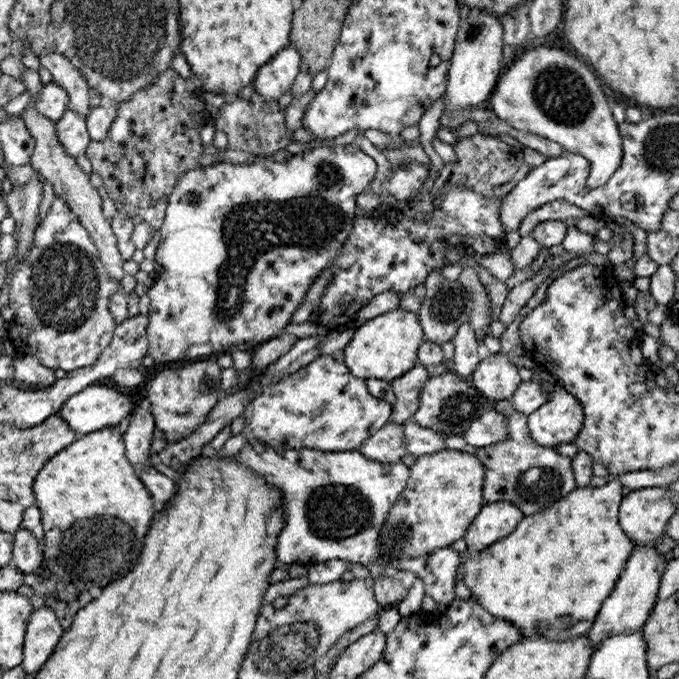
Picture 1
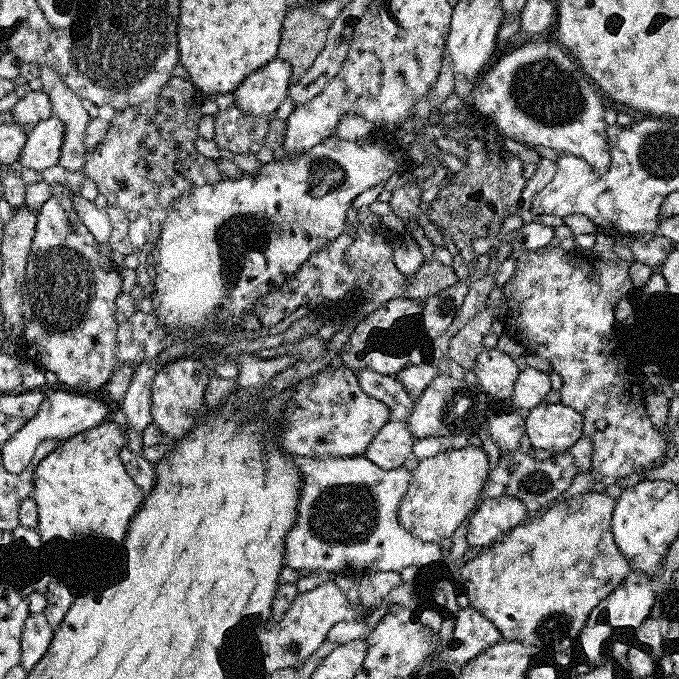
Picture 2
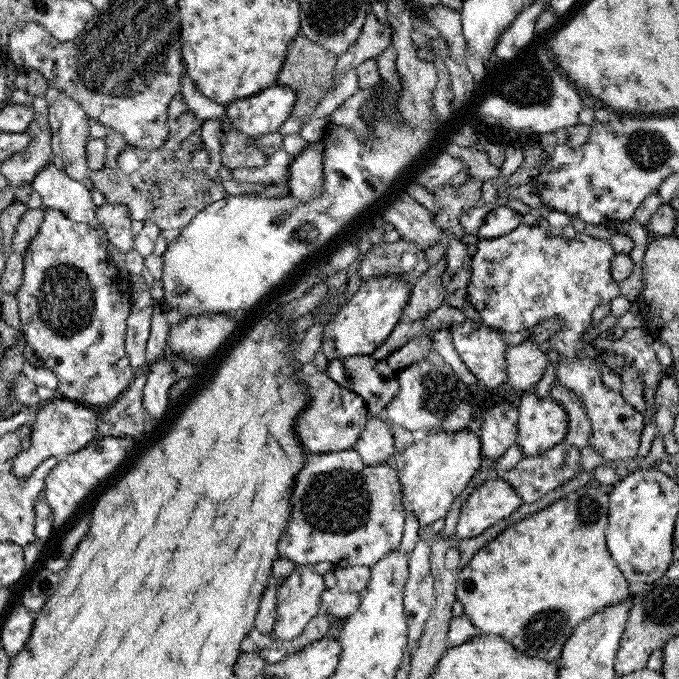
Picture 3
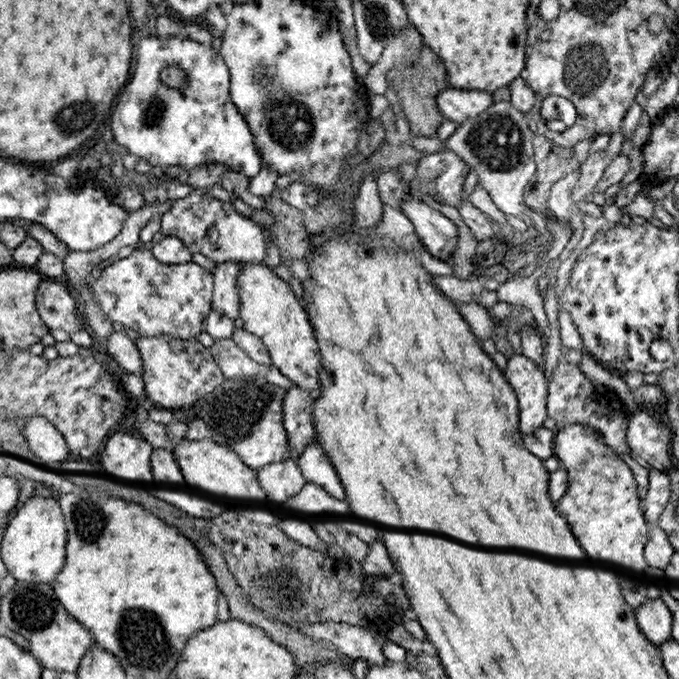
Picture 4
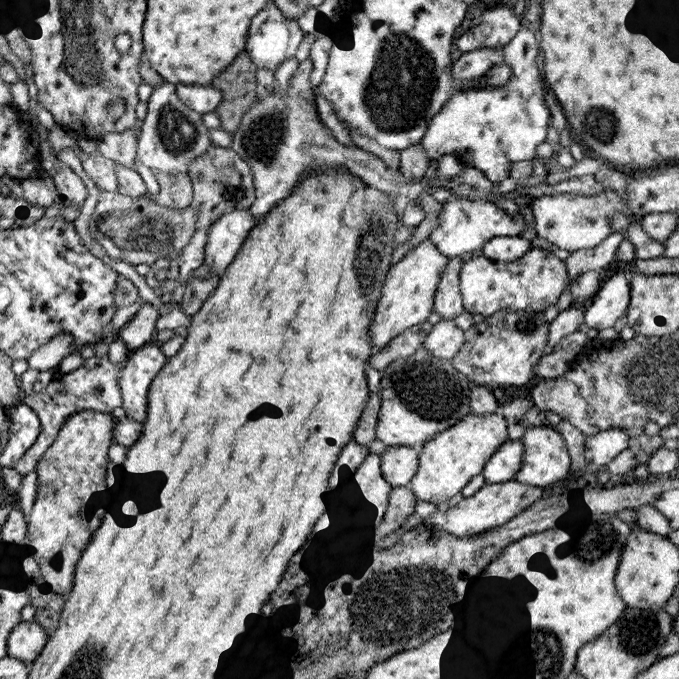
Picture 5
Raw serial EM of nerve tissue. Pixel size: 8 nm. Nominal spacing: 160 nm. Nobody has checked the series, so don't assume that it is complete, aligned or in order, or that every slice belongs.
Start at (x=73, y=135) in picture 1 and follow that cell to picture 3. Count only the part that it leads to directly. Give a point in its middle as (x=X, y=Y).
(x=21, y=170)

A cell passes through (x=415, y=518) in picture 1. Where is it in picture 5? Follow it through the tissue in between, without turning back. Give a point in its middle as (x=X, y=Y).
(x=447, y=462)

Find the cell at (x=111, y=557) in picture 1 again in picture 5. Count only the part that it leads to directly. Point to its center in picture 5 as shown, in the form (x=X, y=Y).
(x=72, y=498)

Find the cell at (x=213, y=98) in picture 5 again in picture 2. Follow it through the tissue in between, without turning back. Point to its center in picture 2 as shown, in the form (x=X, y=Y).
(x=262, y=93)

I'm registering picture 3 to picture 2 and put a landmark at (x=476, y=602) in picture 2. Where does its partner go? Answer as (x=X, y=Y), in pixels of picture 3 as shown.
(x=472, y=598)

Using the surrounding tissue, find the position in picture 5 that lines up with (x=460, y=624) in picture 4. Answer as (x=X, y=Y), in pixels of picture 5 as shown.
(x=219, y=630)

